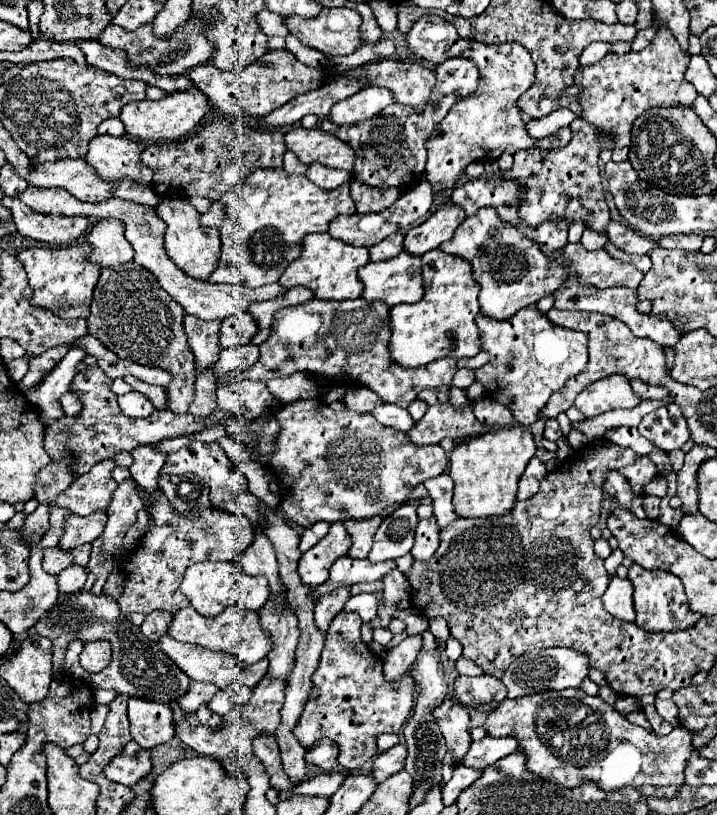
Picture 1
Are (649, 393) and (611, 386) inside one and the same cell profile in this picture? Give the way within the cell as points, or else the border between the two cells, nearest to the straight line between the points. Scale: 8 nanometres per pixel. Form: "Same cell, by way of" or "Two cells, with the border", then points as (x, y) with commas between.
Two cells, with the border (630, 377), (630, 385), (632, 386), (634, 393), (640, 396), (641, 401)

